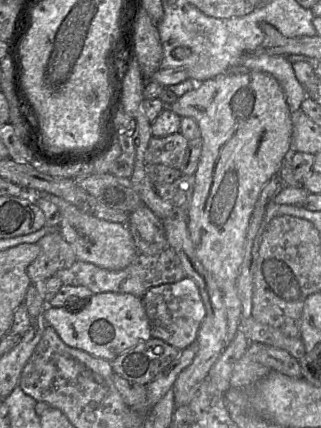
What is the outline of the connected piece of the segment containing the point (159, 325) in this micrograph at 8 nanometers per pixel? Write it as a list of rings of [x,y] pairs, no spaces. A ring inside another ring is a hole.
[[[190,278],[163,284],[149,289],[142,297],[150,322],[152,337],[176,347],[180,351],[195,344],[199,329],[206,315],[206,308],[197,284]]]

